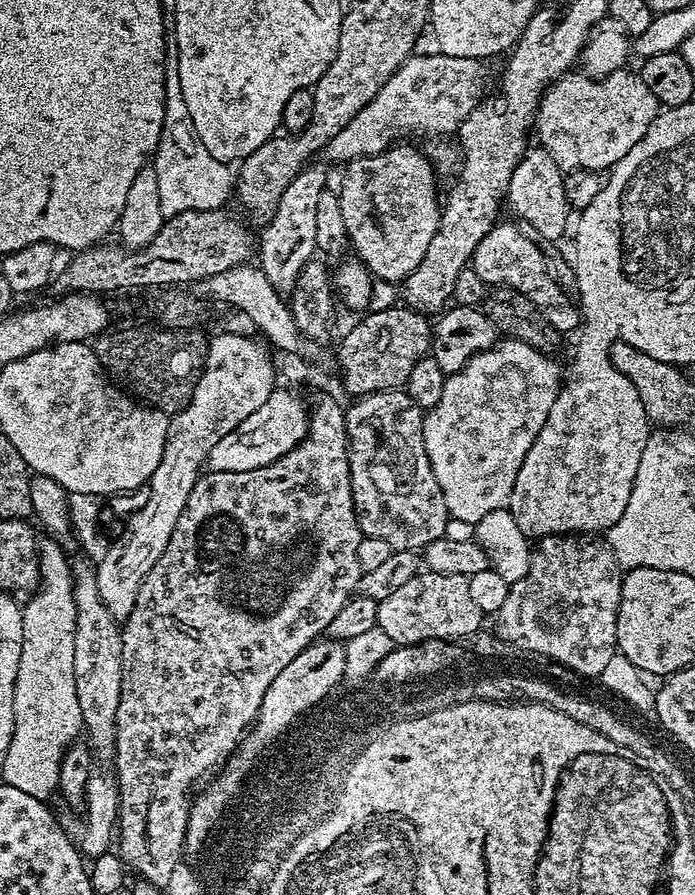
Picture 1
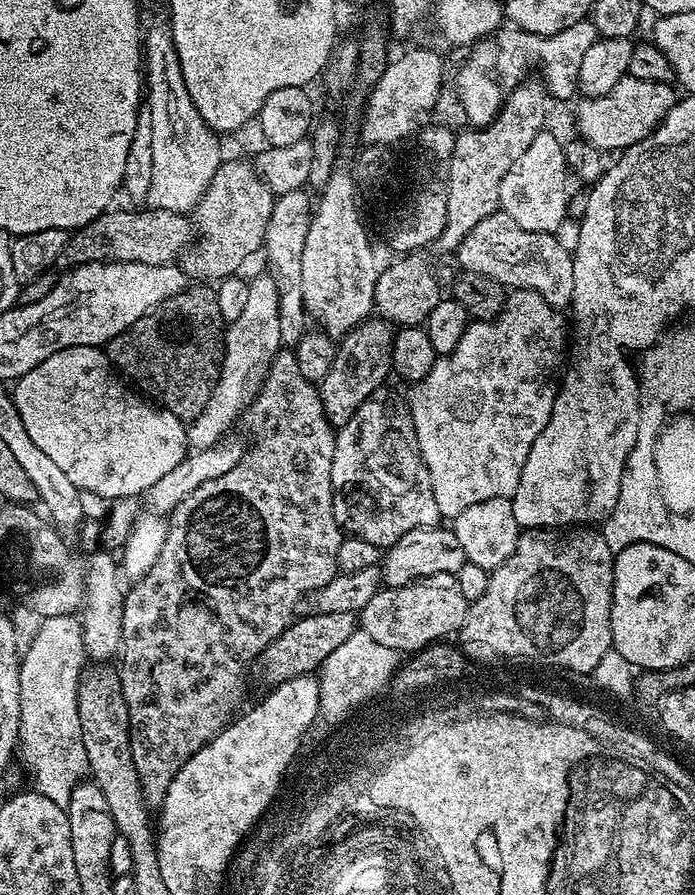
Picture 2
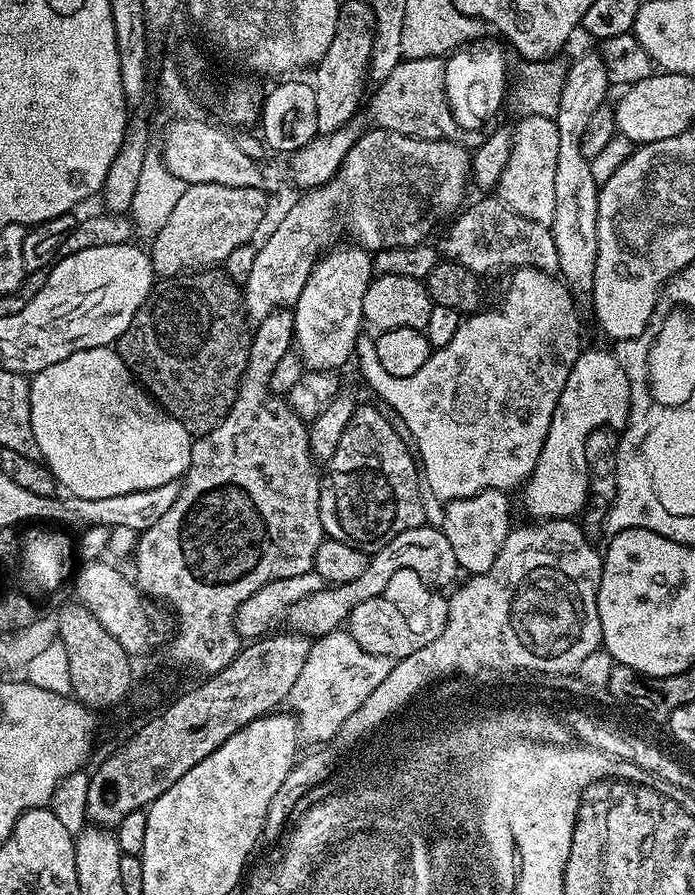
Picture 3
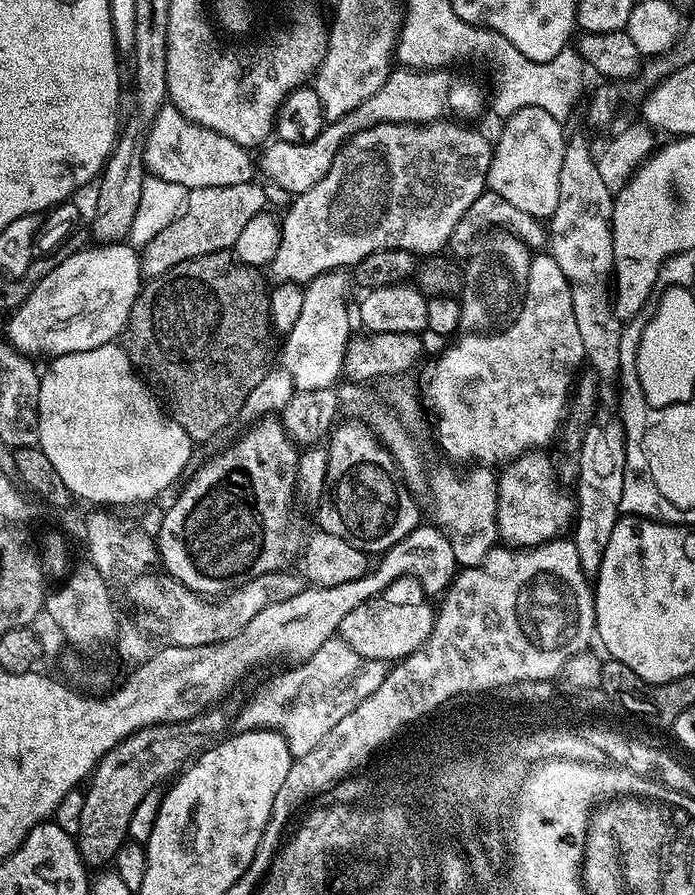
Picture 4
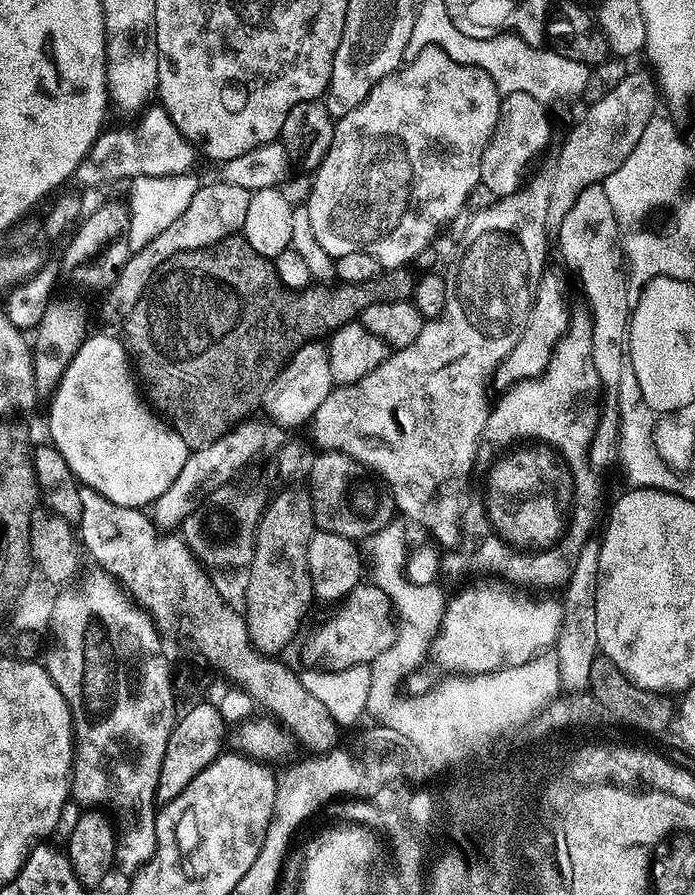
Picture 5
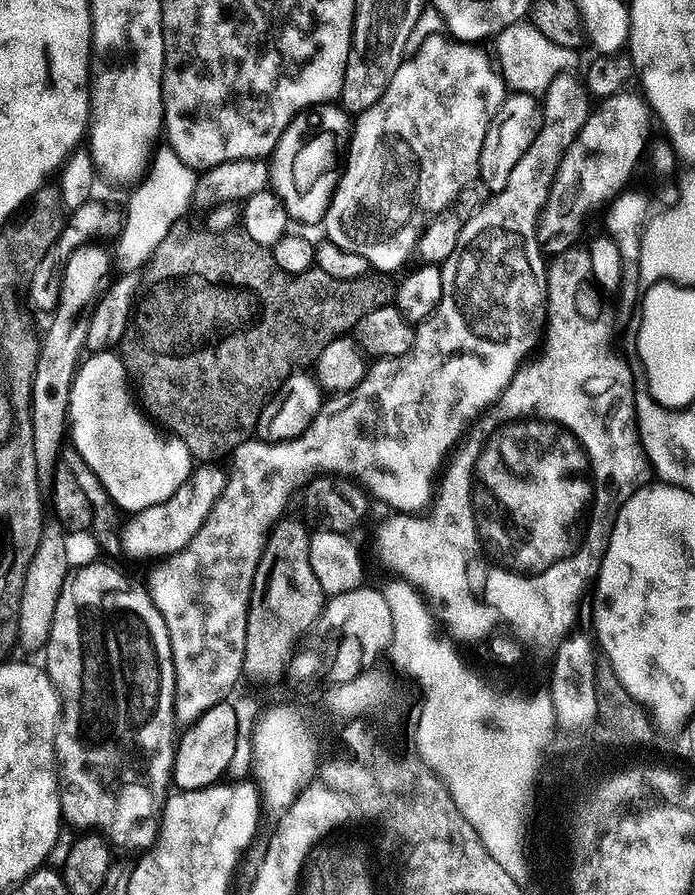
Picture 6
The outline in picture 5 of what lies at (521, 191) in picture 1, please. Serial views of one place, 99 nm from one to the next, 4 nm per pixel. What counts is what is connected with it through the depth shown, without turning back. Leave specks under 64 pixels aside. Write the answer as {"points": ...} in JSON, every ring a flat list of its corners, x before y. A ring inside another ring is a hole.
{"points":[[519,92,501,99,500,117,480,163,480,183,488,186,496,198,520,191,520,175,524,168,531,166,532,159,547,146,548,139,552,136,552,128,548,125,548,112,549,109,530,98,530,94]]}

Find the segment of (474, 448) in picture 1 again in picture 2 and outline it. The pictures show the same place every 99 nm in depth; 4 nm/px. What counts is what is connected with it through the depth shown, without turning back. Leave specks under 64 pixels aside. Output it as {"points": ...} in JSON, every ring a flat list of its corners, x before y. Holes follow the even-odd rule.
{"points":[[517,288,505,299,504,308,493,320,472,320,468,329,462,334,458,346,450,354,440,356,433,364,426,378,415,381,411,385,412,393,407,393,408,409,414,422,414,430,418,438,418,446,422,458,426,462,426,470,430,470,430,486,434,486,434,502,438,502,441,517,454,518,466,510,466,506,478,506,486,502,486,498,511,497,518,490,518,482,522,478,522,466,526,466,526,458,530,454,530,446,534,446,534,438,542,434,550,414,554,410,556,389,562,379,562,369,566,364,566,345,570,340,570,332,564,329,566,316,559,308,546,302,542,294,530,289]]}

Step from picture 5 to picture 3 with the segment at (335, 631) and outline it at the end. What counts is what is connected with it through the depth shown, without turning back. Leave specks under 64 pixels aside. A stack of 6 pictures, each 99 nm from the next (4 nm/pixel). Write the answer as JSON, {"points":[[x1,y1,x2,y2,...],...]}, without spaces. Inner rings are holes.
{"points":[[419,586,411,593,405,593,402,602,396,602,389,595,375,596,358,606,348,616,346,629,353,636,362,650,374,655,386,655,395,662,414,654,414,650,422,650,422,646,430,646,448,621,448,601,432,586]]}

